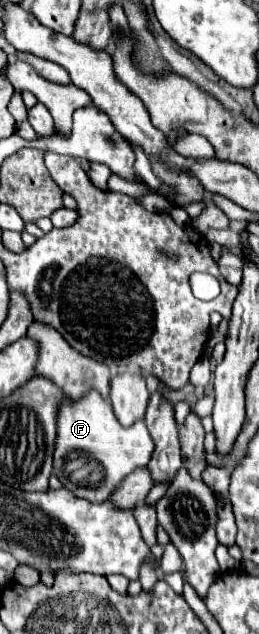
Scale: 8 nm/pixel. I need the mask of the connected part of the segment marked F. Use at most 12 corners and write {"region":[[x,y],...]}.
{"region":[[95,390],[59,410],[53,472],[107,500],[155,450]]}

